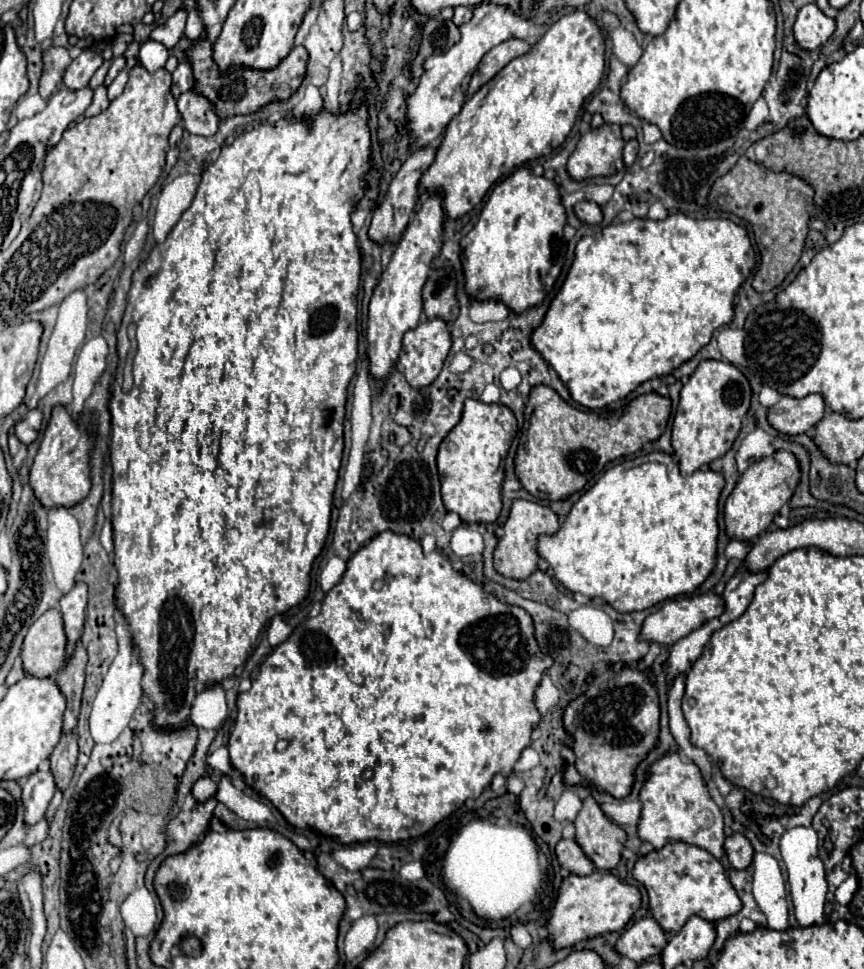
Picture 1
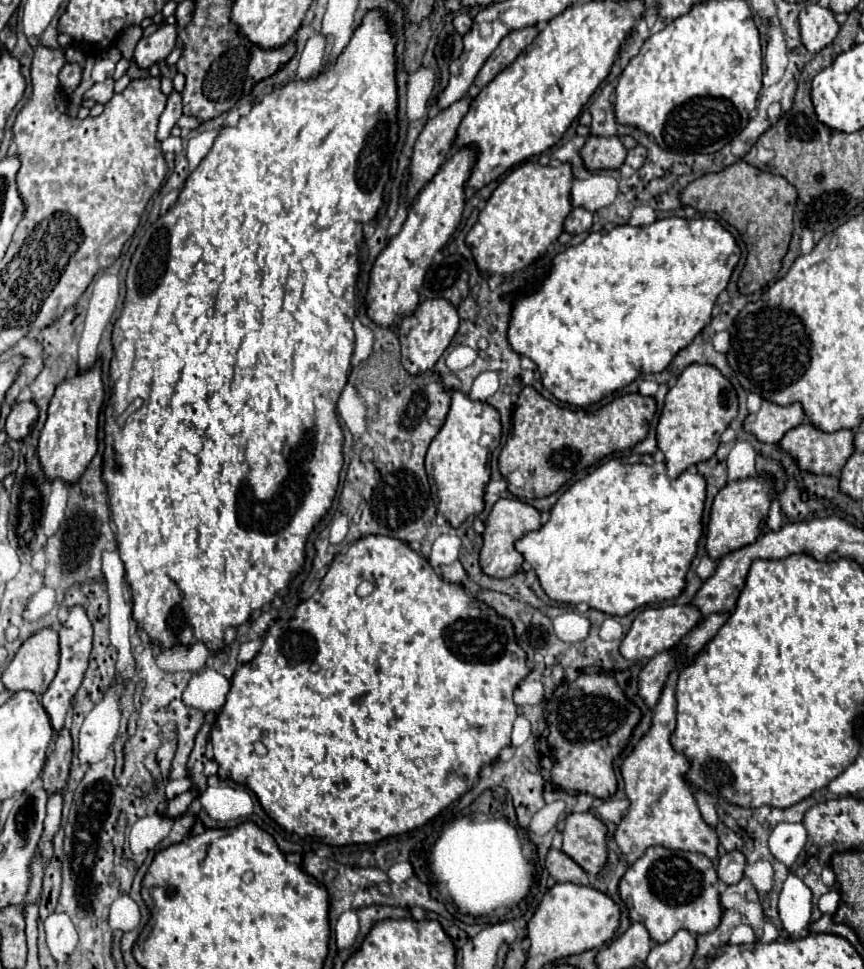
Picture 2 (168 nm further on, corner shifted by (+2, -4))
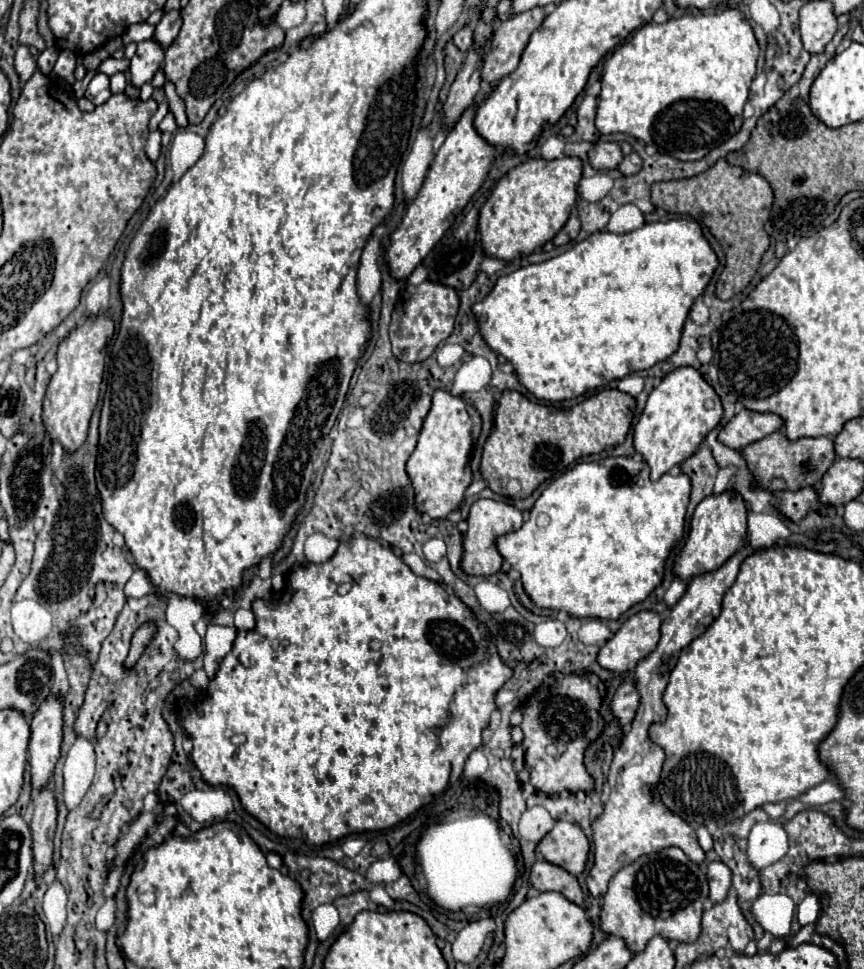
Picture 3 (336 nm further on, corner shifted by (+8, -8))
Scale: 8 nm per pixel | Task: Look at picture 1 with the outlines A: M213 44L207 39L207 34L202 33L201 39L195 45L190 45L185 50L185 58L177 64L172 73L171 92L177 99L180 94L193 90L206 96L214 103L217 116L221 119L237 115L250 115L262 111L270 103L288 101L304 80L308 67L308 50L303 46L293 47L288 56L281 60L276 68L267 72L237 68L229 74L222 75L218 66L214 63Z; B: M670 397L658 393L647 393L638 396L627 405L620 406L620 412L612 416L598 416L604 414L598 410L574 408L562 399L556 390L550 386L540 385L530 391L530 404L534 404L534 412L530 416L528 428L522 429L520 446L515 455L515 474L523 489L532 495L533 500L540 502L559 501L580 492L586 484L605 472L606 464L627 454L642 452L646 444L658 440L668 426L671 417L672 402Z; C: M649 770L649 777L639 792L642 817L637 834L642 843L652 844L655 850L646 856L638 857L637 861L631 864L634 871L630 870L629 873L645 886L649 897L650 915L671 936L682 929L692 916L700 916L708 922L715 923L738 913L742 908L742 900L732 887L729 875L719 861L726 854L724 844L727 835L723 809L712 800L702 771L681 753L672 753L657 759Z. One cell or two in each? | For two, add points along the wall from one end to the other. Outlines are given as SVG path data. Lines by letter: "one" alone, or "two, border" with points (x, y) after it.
A: two, border (185, 57), (191, 63), (192, 74), (195, 80), (193, 89)
B: one
C: two, border (655, 850), (670, 841), (682, 840), (706, 849), (718, 859)

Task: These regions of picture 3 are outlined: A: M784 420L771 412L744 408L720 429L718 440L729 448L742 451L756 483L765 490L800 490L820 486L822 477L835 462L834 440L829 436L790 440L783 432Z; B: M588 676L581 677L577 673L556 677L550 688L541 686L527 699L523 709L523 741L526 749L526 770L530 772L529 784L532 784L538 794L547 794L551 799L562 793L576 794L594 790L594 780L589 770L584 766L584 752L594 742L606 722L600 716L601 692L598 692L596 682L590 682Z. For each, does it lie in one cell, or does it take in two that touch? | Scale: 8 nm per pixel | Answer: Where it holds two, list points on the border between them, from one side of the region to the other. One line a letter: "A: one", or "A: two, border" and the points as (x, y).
A: two, border (782, 429), (772, 431), (764, 437), (752, 441), (741, 450)
B: one

